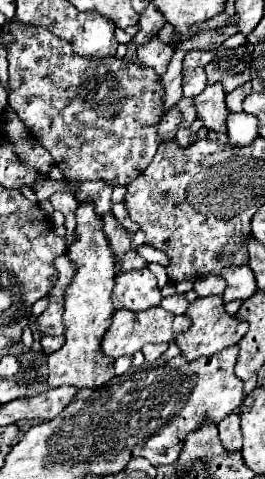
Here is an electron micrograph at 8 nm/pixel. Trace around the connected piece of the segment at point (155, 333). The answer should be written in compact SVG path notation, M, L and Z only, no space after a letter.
M151 307L147 311L129 311L129 309L119 309L113 315L113 323L109 331L103 337L103 353L117 359L121 355L133 355L139 351L145 343L163 343L163 341L175 341L175 337L191 327L191 319L187 315L173 315L165 311L163 307Z

